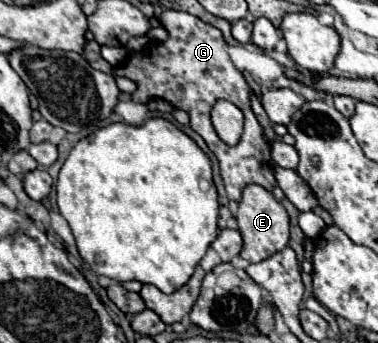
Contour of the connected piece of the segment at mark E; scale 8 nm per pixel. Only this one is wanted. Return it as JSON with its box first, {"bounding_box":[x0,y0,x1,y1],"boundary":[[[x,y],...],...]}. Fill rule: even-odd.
{"bounding_box":[236,185,290,263],"boundary":[[[248,185],[242,193],[242,201],[236,213],[236,221],[244,239],[244,247],[240,257],[250,261],[250,263],[258,263],[264,261],[266,257],[282,251],[288,245],[290,239],[290,225],[288,225],[288,213],[282,207],[280,201],[274,199],[274,195],[270,191],[266,191],[260,185]]]}

